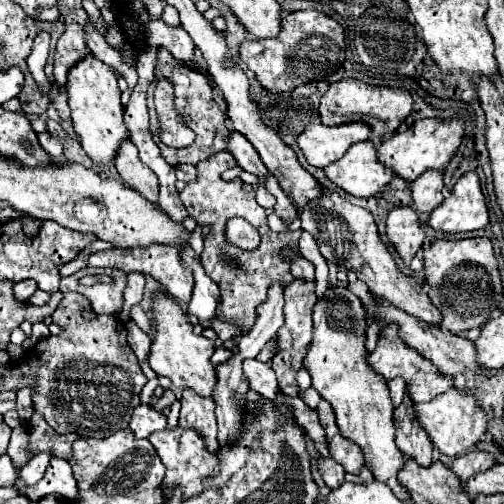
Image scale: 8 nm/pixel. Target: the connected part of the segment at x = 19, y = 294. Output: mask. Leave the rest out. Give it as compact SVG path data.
M24 280L24 282L18 282L16 286L14 286L14 296L18 298L18 300L22 300L22 302L26 302L34 292L38 290L38 286L36 286L36 282L30 282L30 280Z

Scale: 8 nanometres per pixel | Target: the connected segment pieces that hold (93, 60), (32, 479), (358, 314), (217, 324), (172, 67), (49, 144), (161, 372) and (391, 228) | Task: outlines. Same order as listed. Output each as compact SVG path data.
M86 56L78 62L66 82L68 106L72 110L72 128L82 138L82 148L96 166L114 166L118 146L130 138L130 132L124 124L124 106L120 102L120 88L114 76L114 70L100 62L96 56Z
M42 452L42 454L34 456L34 458L18 472L18 476L20 476L28 486L34 486L34 484L44 476L44 470L46 470L50 458L52 458L50 452Z
M328 286L326 294L316 300L314 310L314 338L308 346L304 368L312 376L312 388L320 392L324 400L334 406L336 422L344 438L356 442L366 462L370 464L374 478L386 482L398 498L410 500L408 492L398 484L396 474L402 468L402 452L394 442L394 404L390 400L388 384L370 370L366 360L366 310L364 304L348 286Z
M212 320L208 322L208 326L218 334L218 338L222 340L232 340L232 338L238 338L242 334L242 330L238 330L238 326L232 326L230 322L222 322L222 320Z
M158 48L158 64L156 64L156 78L154 82L158 82L160 78L168 78L172 84L174 84L174 104L176 104L176 112L184 116L186 124L196 132L196 140L192 146L188 148L168 148L164 146L160 140L158 140L158 146L162 150L162 156L166 158L166 162L170 166L178 166L178 164L198 164L200 160L206 160L208 156L220 152L220 150L226 150L226 144L224 144L224 138L228 136L228 128L226 128L226 118L224 118L224 112L220 110L218 102L216 102L216 96L214 96L214 88L210 86L210 80L190 68L190 66L182 66L180 62L174 62L174 56L166 50L166 48Z
M42 132L42 134L38 134L38 142L50 154L50 158L54 158L54 162L62 160L62 140L58 136Z
M164 290L152 294L152 318L154 340L150 350L150 368L158 376L170 378L174 386L190 388L200 396L212 396L212 386L216 384L214 364L210 362L210 356L214 354L214 340L196 334L188 320L188 312L184 312Z
M396 206L386 218L386 234L396 246L406 266L424 244L424 228L420 226L418 212L412 206Z

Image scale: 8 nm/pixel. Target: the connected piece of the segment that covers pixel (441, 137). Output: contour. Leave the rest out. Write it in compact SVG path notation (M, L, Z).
M454 116L448 120L436 120L436 118L422 118L410 124L404 130L398 130L392 138L384 140L378 148L378 160L386 166L390 166L398 176L412 182L428 168L446 168L452 156L456 154L460 142L464 138L464 118Z

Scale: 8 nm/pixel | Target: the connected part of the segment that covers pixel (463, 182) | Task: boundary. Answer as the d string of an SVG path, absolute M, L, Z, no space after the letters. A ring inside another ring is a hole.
M466 172L454 184L450 198L430 214L428 224L444 232L472 232L490 224L488 206L476 172Z

